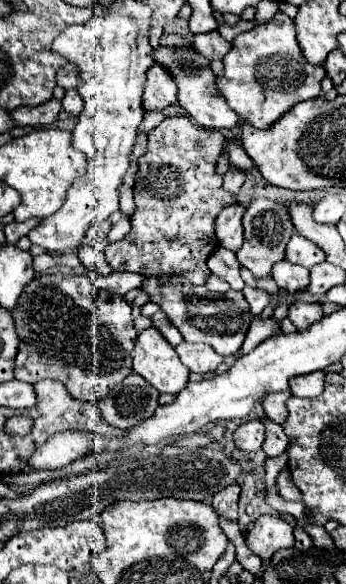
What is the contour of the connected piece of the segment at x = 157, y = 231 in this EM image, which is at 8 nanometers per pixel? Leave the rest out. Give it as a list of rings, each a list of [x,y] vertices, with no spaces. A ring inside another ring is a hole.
[[[186,116],[164,118],[160,126],[148,132],[148,150],[146,156],[138,158],[138,174],[134,184],[134,202],[136,210],[130,218],[130,232],[118,244],[108,244],[104,254],[112,270],[140,272],[148,276],[156,274],[180,274],[186,276],[192,284],[202,286],[212,274],[206,268],[208,256],[218,248],[218,238],[214,234],[214,220],[222,208],[236,202],[236,196],[230,196],[222,190],[222,178],[216,176],[214,166],[222,152],[224,136],[218,130],[202,128]]]

